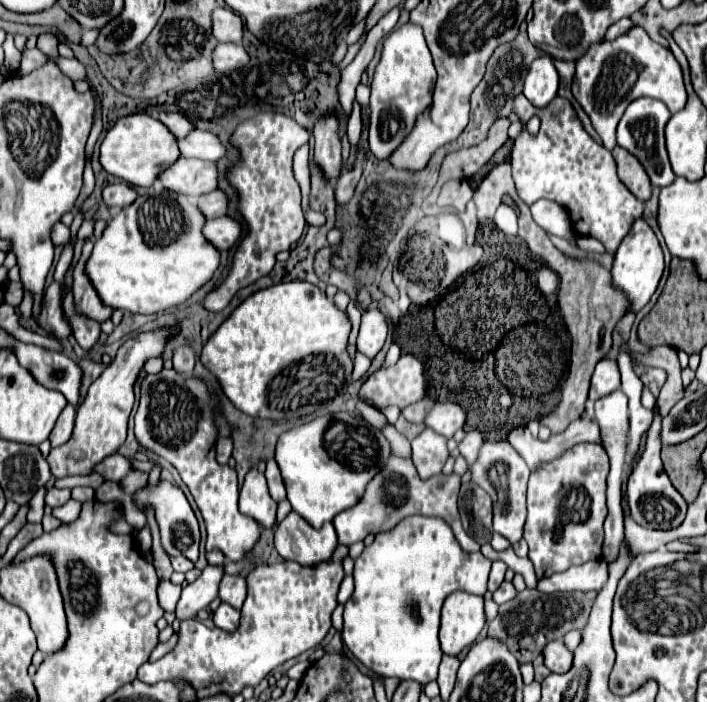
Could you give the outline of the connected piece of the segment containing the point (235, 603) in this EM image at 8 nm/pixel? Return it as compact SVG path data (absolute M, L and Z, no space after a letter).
M224 575L222 583L220 583L220 599L230 603L232 607L240 609L246 597L246 577L242 575Z

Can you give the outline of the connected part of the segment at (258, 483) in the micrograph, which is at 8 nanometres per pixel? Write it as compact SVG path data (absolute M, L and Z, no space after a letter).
M252 465L240 489L240 511L256 519L260 525L274 527L276 501L270 497L266 477L256 469L256 465Z

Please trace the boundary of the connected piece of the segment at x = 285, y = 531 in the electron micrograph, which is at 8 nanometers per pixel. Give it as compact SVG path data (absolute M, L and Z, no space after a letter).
M296 511L286 515L286 519L276 527L274 535L276 551L284 559L292 559L304 567L328 561L338 547L332 523L324 523L322 529L314 529Z

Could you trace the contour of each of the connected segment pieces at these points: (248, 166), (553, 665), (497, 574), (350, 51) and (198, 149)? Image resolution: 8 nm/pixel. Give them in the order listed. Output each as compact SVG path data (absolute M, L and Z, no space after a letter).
M258 113L254 119L244 121L232 135L232 143L242 151L242 159L232 167L228 179L240 195L240 213L246 221L246 235L238 245L234 255L232 271L216 291L212 291L204 307L210 311L222 311L240 287L246 287L266 273L272 271L276 263L276 253L290 249L304 231L304 211L302 193L294 177L292 161L294 153L306 145L310 133L300 127L294 119L282 113Z
M552 641L544 649L544 663L552 673L566 673L572 667L574 655L568 651L564 641Z
M494 561L490 570L490 581L488 581L488 589L494 593L498 587L500 587L500 583L504 581L504 573L506 573L506 563L504 561Z
M364 34L355 44L348 47L344 59L338 64L338 68L342 71L346 66L348 66L357 55L358 51L364 44L367 34Z
M194 129L186 139L180 139L178 145L184 157L220 161L222 157L228 155L226 145L222 145L222 141L216 135L208 131L200 131L200 129Z

